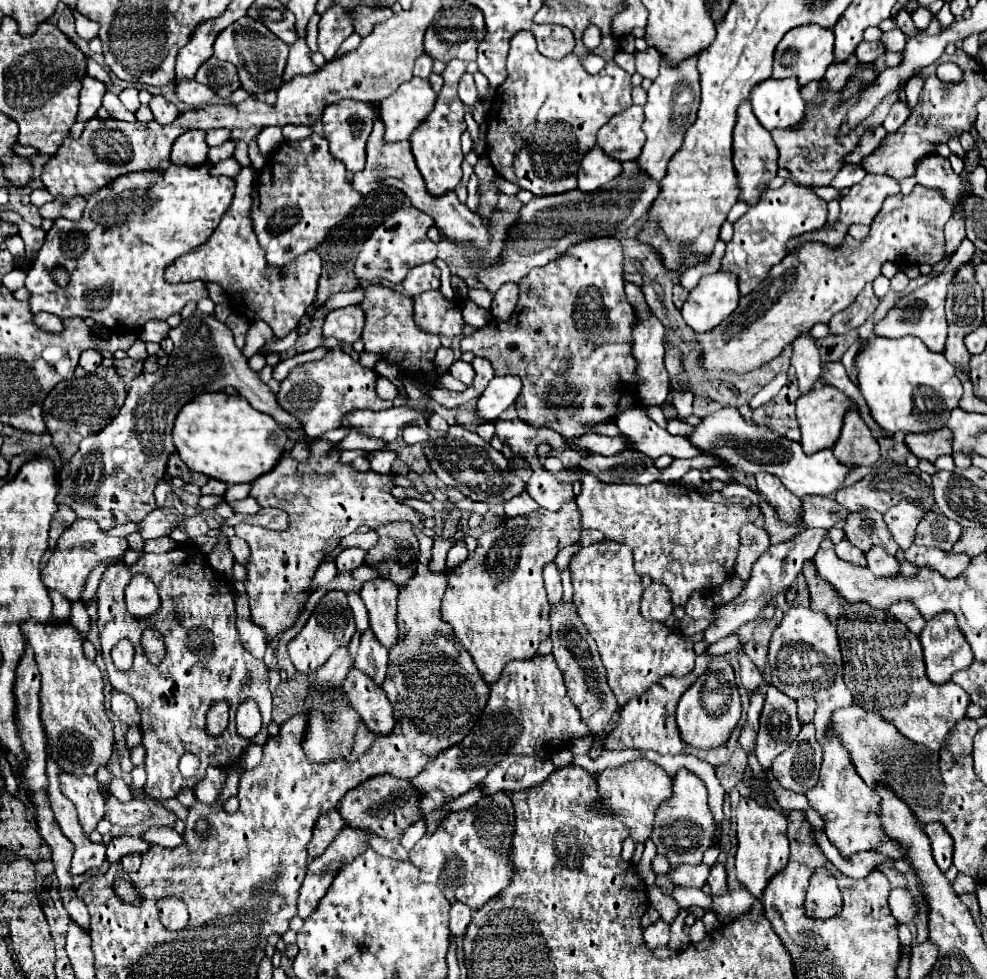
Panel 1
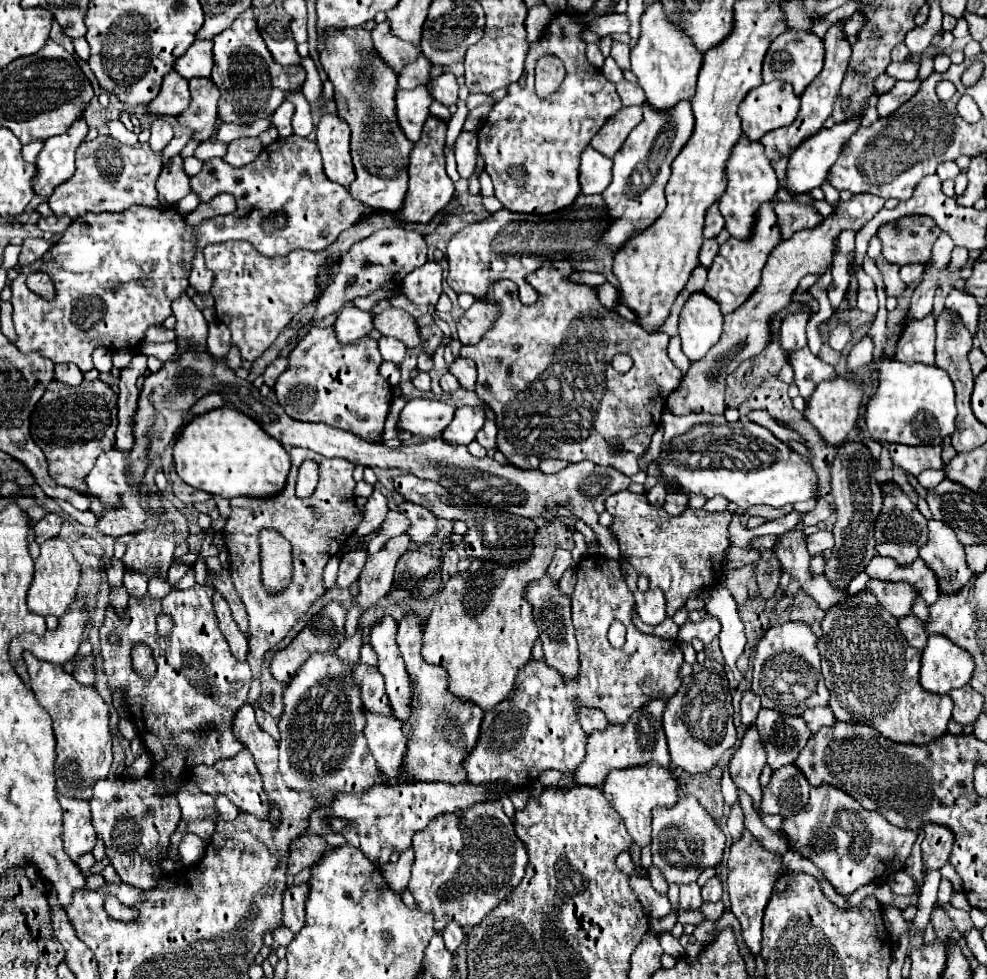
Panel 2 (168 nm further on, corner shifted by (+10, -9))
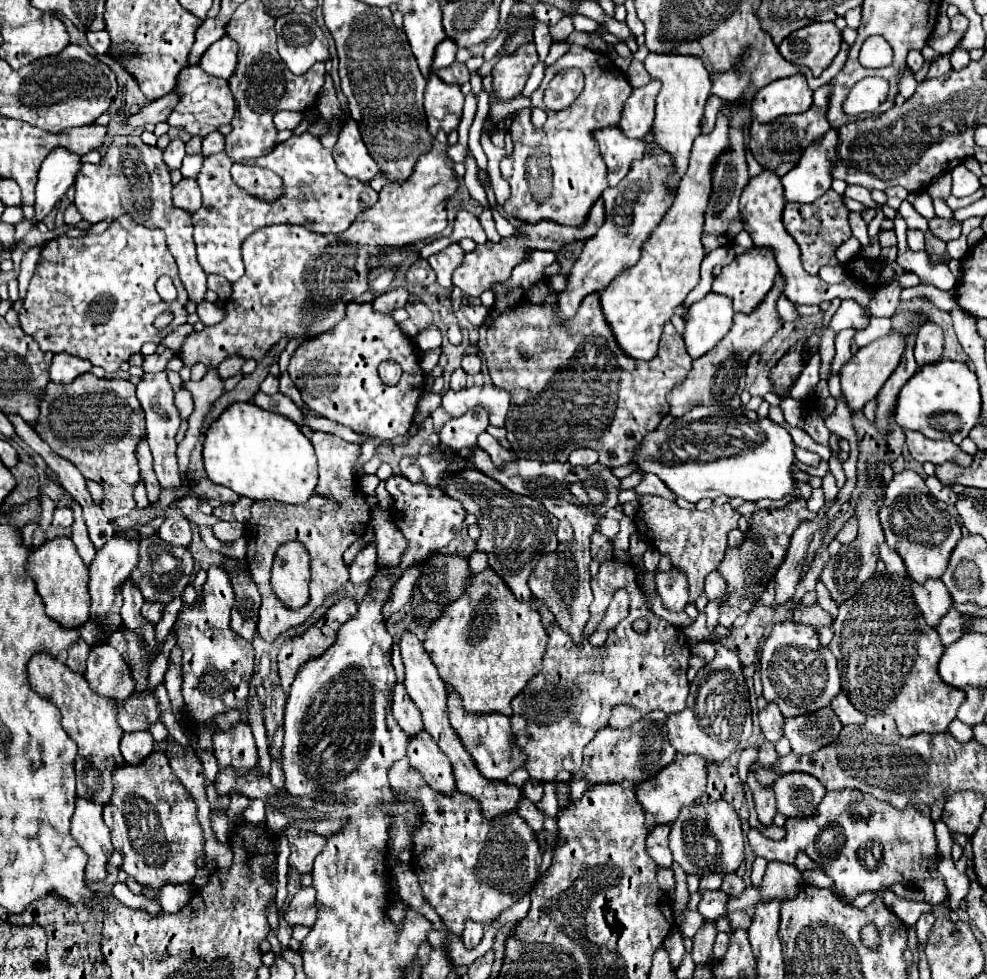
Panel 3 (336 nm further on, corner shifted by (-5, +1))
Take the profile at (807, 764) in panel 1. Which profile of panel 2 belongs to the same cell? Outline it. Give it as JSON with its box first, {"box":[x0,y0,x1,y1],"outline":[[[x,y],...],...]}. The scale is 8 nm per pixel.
{"box":[761,764,811,818],"outline":[[[787,764],[785,768],[775,770],[769,786],[763,788],[761,812],[781,814],[783,818],[789,818],[807,804],[809,788],[811,786],[805,776],[801,776],[793,764]]]}

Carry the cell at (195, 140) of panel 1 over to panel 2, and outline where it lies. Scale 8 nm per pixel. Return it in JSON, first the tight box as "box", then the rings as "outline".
{"box":[157,156,191,204],"outline":[[[181,156],[171,158],[157,180],[157,192],[163,204],[177,204],[181,198],[185,198],[191,192],[189,176],[181,172],[181,162],[183,162]]]}

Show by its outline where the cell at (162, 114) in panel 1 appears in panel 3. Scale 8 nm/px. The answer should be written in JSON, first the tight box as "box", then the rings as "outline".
{"box":[164,136,184,170],"outline":[[[174,136],[172,142],[166,146],[164,150],[164,162],[168,162],[168,168],[174,170],[174,168],[180,168],[182,164],[182,158],[184,158],[184,142],[180,136]]]}

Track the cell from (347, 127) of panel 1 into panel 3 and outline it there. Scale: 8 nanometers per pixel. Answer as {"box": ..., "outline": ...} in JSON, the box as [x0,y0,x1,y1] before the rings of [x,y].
{"box":[332,118,378,182],"outline":[[[348,118],[340,128],[340,136],[332,152],[338,168],[346,176],[354,176],[360,182],[368,182],[372,176],[378,174],[378,166],[362,142],[358,122],[352,118]]]}

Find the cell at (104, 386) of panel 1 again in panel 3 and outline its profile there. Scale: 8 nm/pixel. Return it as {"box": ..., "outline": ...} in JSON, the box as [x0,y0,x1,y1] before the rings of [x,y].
{"box":[36,374,144,520],"outline":[[[82,374],[70,384],[50,382],[40,402],[36,432],[56,454],[68,458],[86,480],[102,484],[102,510],[108,518],[114,520],[136,510],[132,492],[140,476],[134,448],[144,436],[144,412],[130,380]]]}

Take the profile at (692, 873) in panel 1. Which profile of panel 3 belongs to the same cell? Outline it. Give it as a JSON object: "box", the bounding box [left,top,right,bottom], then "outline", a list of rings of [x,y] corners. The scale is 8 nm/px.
{"box":[698,890,728,920],"outline":[[[702,890],[698,912],[706,920],[714,920],[714,918],[720,918],[720,916],[726,916],[726,910],[724,910],[726,900],[728,900],[728,896],[722,890]]]}

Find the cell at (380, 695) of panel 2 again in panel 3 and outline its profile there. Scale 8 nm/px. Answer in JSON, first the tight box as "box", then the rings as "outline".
{"box":[392,682,424,734],"outline":[[[396,682],[394,690],[392,690],[392,714],[406,734],[416,734],[424,728],[422,718],[420,718],[420,710],[410,700],[402,682]]]}

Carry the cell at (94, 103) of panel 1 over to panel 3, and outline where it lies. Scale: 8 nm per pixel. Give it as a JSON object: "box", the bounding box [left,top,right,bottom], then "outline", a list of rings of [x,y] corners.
{"box":[16,150,82,242],"outline":[[[52,150],[52,154],[48,154],[48,158],[42,162],[42,168],[38,172],[36,206],[34,206],[36,216],[34,220],[24,220],[16,224],[16,242],[20,242],[24,234],[30,230],[30,226],[38,224],[66,194],[66,190],[76,180],[80,164],[82,164],[80,156],[72,154],[70,150]]]}

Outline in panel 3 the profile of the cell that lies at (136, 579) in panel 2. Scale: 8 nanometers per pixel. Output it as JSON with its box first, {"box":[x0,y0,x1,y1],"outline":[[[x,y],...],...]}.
{"box":[142,600,164,624],"outline":[[[144,600],[144,606],[142,606],[142,616],[156,624],[160,618],[162,618],[162,610],[164,610],[164,604],[162,602],[154,602],[154,600]]]}

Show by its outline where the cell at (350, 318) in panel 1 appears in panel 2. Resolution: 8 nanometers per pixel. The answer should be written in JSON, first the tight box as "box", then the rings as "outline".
{"box":[335,306,375,344],"outline":[[[345,306],[339,316],[337,316],[337,322],[335,322],[335,332],[337,332],[337,338],[341,342],[347,342],[351,344],[353,340],[369,334],[375,326],[373,326],[373,320],[375,320],[375,314],[373,312],[365,312],[365,310],[359,310],[355,306]]]}

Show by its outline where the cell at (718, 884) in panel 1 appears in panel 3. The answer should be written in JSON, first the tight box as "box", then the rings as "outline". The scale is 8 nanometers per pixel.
{"box":[722,874,746,896],"outline":[[[724,874],[724,882],[722,882],[722,890],[730,896],[738,896],[742,890],[746,888],[744,880],[736,874]]]}

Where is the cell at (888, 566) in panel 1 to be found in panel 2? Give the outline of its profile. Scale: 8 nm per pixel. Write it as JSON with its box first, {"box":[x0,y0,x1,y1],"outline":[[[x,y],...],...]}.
{"box":[869,580,917,618],"outline":[[[871,580],[869,590],[877,596],[877,600],[893,612],[897,618],[905,618],[913,614],[913,602],[917,598],[917,588],[907,584],[907,582],[881,582],[881,580]]]}

